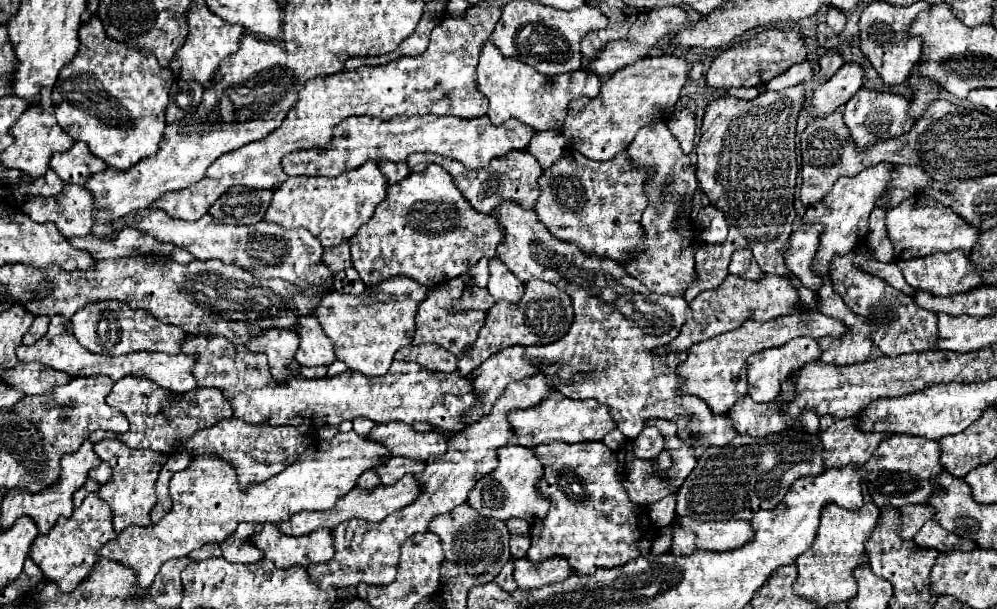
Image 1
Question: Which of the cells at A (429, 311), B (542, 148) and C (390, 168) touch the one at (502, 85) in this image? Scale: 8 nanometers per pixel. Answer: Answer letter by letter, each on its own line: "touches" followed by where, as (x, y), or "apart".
A: apart
B: touches (548, 130)
C: apart

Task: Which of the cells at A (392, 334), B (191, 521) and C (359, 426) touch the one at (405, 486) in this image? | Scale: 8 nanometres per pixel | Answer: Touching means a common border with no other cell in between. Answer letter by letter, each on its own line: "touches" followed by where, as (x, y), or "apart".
A: apart
B: touches (322, 509)
C: apart

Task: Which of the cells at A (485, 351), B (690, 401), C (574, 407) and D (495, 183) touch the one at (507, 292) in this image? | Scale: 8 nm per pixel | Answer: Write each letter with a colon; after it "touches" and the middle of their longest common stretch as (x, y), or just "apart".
A: touches (517, 303)
B: touches (509, 271)
C: apart
D: apart

